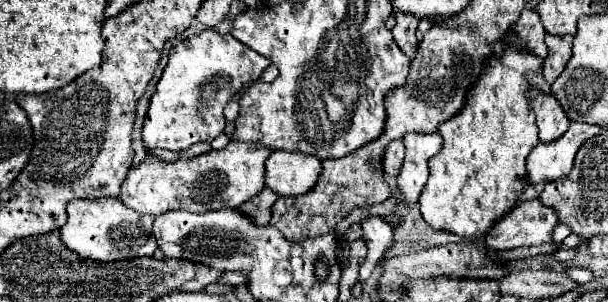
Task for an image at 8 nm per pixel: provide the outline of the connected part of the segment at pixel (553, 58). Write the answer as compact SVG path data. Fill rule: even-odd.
M545 35L545 43L549 49L549 55L543 63L543 77L547 83L553 83L565 69L567 61L571 59L571 43L573 37L571 35Z

